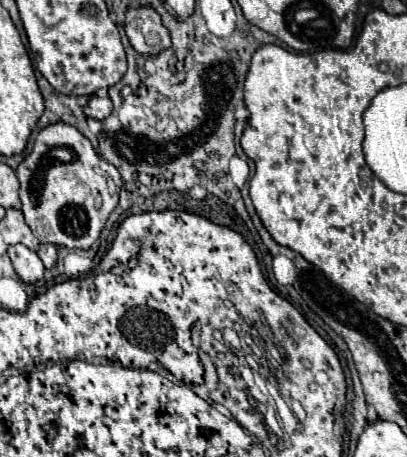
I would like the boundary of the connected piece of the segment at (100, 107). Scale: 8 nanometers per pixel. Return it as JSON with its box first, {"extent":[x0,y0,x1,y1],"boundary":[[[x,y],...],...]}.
{"extent":[84,96,112,120],"boundary":[[[92,96],[84,108],[84,114],[88,118],[96,118],[96,120],[108,118],[110,112],[112,112],[112,100],[108,96]]]}

